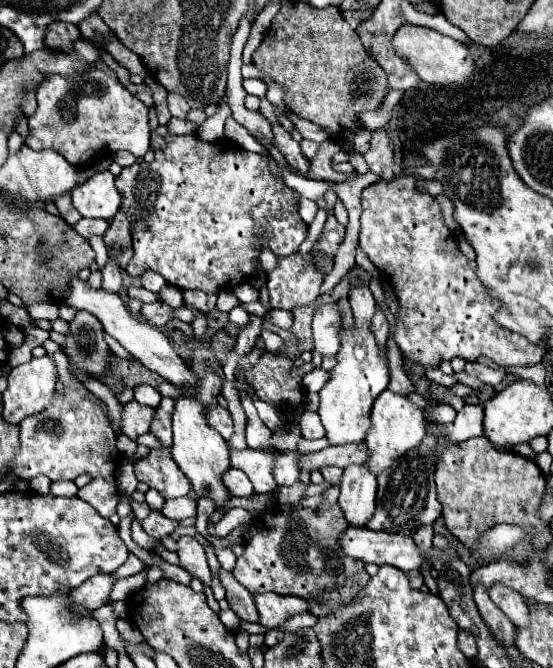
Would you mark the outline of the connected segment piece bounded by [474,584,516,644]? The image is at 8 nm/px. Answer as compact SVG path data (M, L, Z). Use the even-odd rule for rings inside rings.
M476 584L476 588L474 588L474 602L476 602L478 610L480 610L482 620L484 620L484 622L488 624L488 628L492 630L492 634L494 634L498 640L506 642L506 644L514 644L514 628L516 628L516 626L512 626L510 618L508 618L500 608L494 606L494 602L492 602L490 596L488 596L488 588Z

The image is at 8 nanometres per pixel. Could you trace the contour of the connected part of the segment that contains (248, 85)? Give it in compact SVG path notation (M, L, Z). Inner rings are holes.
M244 79L243 88L247 94L255 95L259 98L264 98L267 92L266 84L259 79Z

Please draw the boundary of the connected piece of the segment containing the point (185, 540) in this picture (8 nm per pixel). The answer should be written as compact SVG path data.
M180 536L176 540L176 554L180 558L180 566L184 570L188 570L192 576L196 576L198 580L202 580L202 584L210 586L210 568L206 562L206 554L202 544L192 538L192 536Z

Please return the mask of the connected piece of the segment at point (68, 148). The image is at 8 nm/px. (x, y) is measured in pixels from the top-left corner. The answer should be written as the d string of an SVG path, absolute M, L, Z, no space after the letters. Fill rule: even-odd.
M86 66L70 76L52 74L38 88L38 110L28 118L30 134L26 144L32 150L52 148L72 166L86 168L90 162L128 150L142 158L150 150L148 106L134 98L116 76L98 66Z

